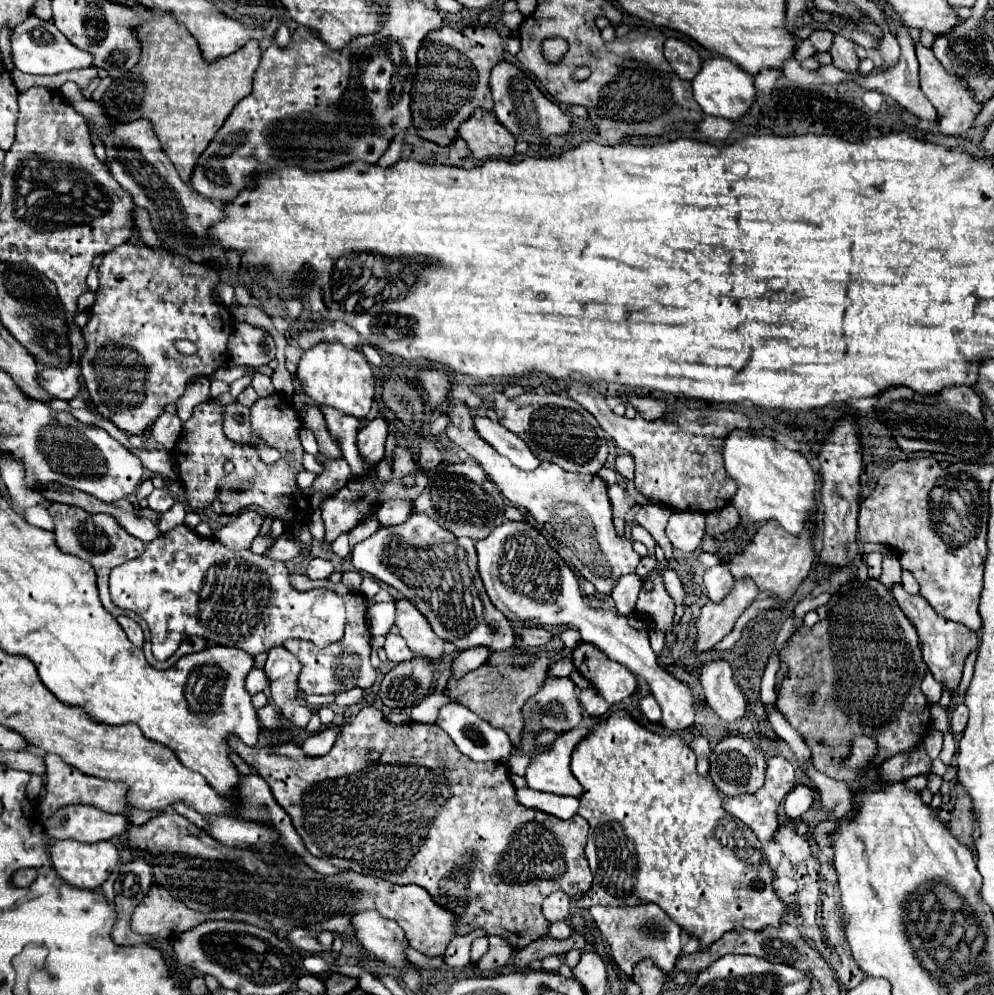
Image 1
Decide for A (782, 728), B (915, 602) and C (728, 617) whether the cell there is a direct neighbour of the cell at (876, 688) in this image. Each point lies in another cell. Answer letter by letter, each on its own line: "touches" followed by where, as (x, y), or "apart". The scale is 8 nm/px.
A: touches (794, 728)
B: touches (914, 626)
C: apart

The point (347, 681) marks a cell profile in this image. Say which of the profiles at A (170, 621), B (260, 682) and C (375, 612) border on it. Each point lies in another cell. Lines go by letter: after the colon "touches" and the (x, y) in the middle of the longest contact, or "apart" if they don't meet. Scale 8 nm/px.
A: touches (344, 625)
B: apart
C: touches (367, 620)

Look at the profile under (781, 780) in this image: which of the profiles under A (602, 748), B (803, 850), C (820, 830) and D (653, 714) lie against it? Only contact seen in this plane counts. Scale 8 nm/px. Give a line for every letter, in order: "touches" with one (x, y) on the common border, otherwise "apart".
A: touches (741, 821)
B: touches (776, 831)
C: apart
D: apart

